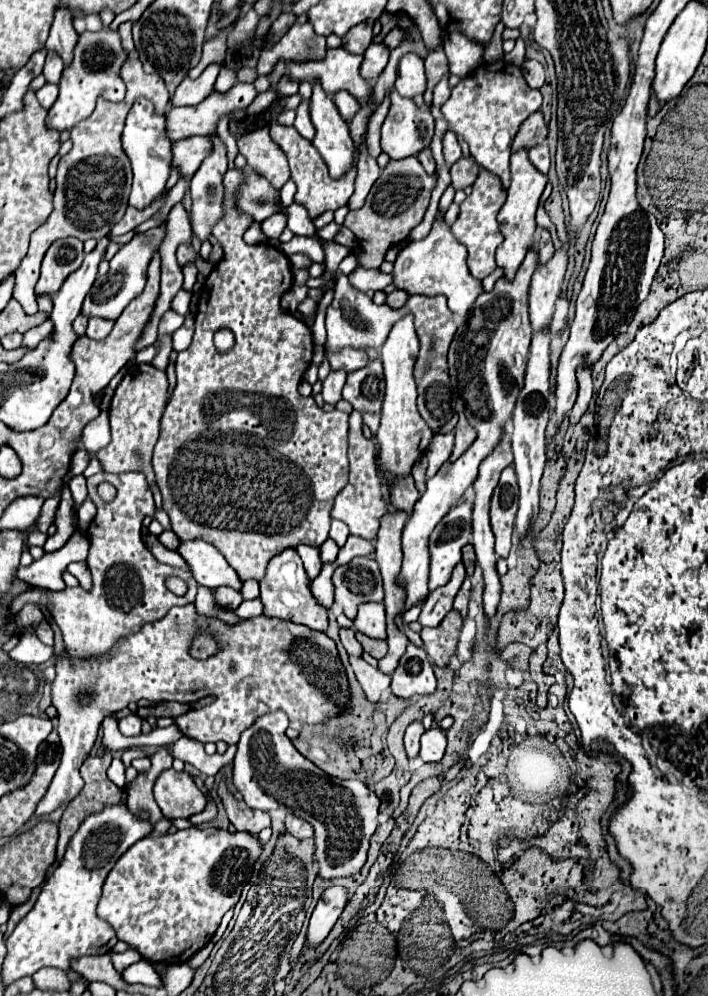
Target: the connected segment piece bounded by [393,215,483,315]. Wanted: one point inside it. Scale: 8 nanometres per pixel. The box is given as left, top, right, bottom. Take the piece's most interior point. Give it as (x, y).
(437, 265)

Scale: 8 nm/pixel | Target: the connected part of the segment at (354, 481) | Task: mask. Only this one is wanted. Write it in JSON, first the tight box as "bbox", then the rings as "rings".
{"bbox":[331,411,385,539],"rings":[[[353,411],[349,417],[349,483],[337,493],[335,505],[331,509],[331,517],[345,521],[350,528],[350,534],[359,535],[363,539],[375,539],[379,531],[379,519],[385,515],[385,503],[381,501],[379,477],[375,471],[375,443],[363,437],[363,421],[361,413]]]}

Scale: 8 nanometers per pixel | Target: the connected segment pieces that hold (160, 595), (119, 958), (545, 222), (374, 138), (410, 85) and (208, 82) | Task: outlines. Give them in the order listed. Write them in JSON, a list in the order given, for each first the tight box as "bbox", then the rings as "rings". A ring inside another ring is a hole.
[{"bbox":[15,473,217,663],"rings":[[[97,473],[87,479],[89,497],[97,505],[97,515],[93,523],[87,529],[89,537],[89,557],[87,565],[93,573],[93,587],[85,591],[83,587],[67,587],[63,591],[49,591],[49,589],[29,589],[27,593],[19,595],[15,599],[15,607],[23,607],[25,603],[35,603],[39,607],[49,607],[55,623],[59,625],[65,641],[65,651],[69,653],[69,661],[75,663],[79,659],[87,657],[99,657],[107,655],[111,647],[131,635],[137,633],[147,621],[157,621],[165,617],[165,613],[175,605],[187,605],[195,599],[197,611],[207,617],[217,617],[213,607],[212,589],[200,586],[195,591],[195,581],[191,581],[191,575],[183,573],[181,569],[167,567],[165,563],[159,563],[153,553],[143,543],[141,527],[145,515],[155,515],[155,501],[153,493],[145,481],[143,473],[125,473],[125,475],[109,475],[109,473]],[[101,481],[109,481],[117,489],[117,497],[111,503],[101,501],[97,495],[97,485]],[[177,575],[187,583],[187,593],[177,597],[171,593],[165,585],[167,577]]]},{"bbox":[109,949,143,973],"rings":[[[129,949],[129,951],[125,951],[125,953],[115,953],[115,951],[111,951],[109,955],[113,957],[115,969],[119,969],[119,973],[123,973],[129,965],[133,965],[133,963],[137,963],[137,961],[141,961],[141,959],[143,959],[143,957],[141,957],[141,953],[139,953],[139,951],[135,951],[135,949]]]},{"bbox":[537,207,561,247],"rings":[[[539,207],[539,211],[537,211],[537,225],[550,231],[554,247],[561,247],[561,241],[557,236],[555,225],[551,222],[551,219],[547,217],[547,213],[545,213],[543,207]]]},{"bbox":[367,99,389,159],"rings":[[[385,99],[379,109],[375,111],[375,115],[371,117],[369,121],[369,131],[367,131],[367,145],[369,145],[369,153],[373,159],[377,159],[377,155],[381,153],[381,147],[379,147],[379,127],[381,127],[381,121],[385,119],[385,113],[389,111],[389,99]]]},{"bbox":[395,53,427,99],"rings":[[[407,53],[399,61],[399,75],[397,75],[397,81],[395,81],[395,89],[399,91],[401,97],[409,97],[409,99],[425,93],[427,77],[425,77],[423,59],[419,55]]]},{"bbox":[173,63,221,107],"rings":[[[211,63],[197,79],[185,77],[185,81],[181,81],[181,85],[177,87],[177,91],[173,95],[173,105],[175,107],[197,105],[201,99],[205,99],[215,87],[219,69],[221,69],[221,63]]]}]

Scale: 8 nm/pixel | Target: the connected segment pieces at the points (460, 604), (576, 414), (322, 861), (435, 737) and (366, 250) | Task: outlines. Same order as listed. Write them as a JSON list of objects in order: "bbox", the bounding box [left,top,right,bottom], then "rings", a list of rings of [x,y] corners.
[{"bbox":[455,579,471,617],"rings":[[[465,579],[465,583],[461,585],[461,589],[459,589],[459,593],[457,593],[457,597],[455,597],[455,609],[465,617],[467,615],[467,603],[469,603],[469,591],[471,591],[471,581],[469,579]]]},{"bbox":[569,367,593,423],"rings":[[[579,367],[577,373],[579,373],[579,395],[577,395],[577,401],[573,405],[573,411],[569,413],[571,423],[579,423],[579,419],[587,411],[589,401],[591,401],[591,389],[593,389],[593,385],[591,385],[591,369]]]},{"bbox":[233,711,379,877],"rings":[[[283,711],[259,717],[241,733],[233,763],[233,785],[251,809],[287,809],[303,817],[315,829],[315,867],[317,877],[349,877],[363,869],[369,839],[377,829],[379,799],[361,781],[333,779],[313,761],[305,759],[285,735],[289,719]]]},{"bbox":[419,727,447,763],"rings":[[[431,727],[421,735],[421,751],[419,757],[429,763],[429,761],[441,761],[443,753],[447,747],[447,735],[441,727]]]},{"bbox":[345,157,437,267],"rings":[[[405,157],[399,161],[389,161],[381,171],[381,177],[375,181],[365,205],[361,209],[349,211],[345,217],[345,227],[349,227],[359,241],[363,257],[359,265],[379,267],[389,247],[407,239],[409,231],[423,219],[423,213],[429,205],[431,191],[437,185],[437,173],[425,173],[417,157]]]}]

